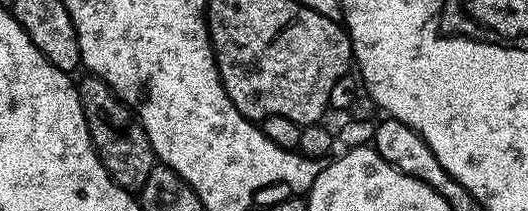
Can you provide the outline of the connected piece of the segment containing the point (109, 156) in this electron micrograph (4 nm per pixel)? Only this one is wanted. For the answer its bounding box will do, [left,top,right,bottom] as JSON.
[77,74,157,193]

